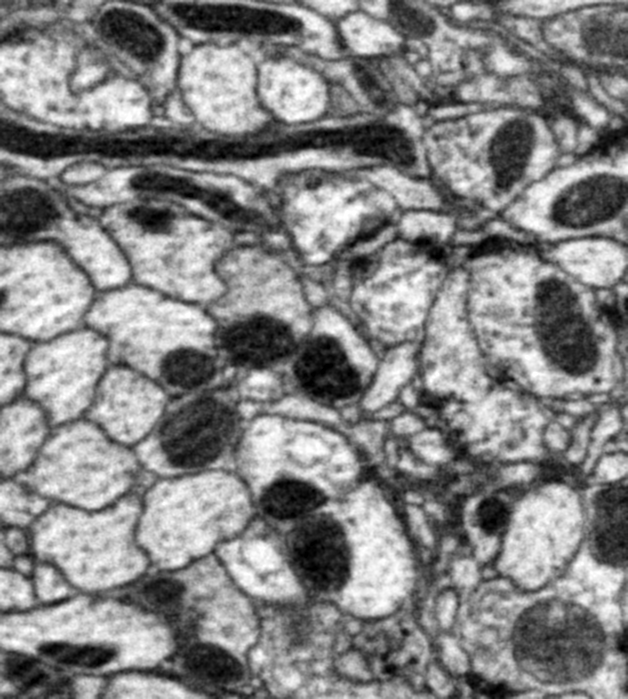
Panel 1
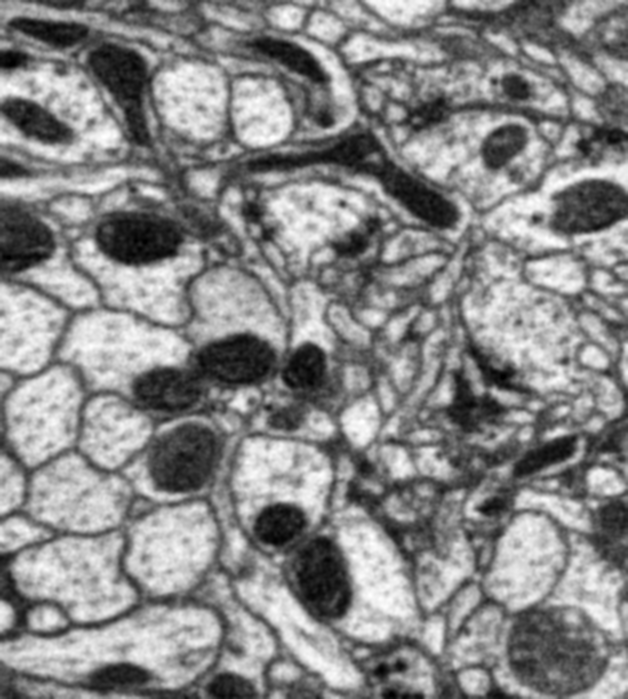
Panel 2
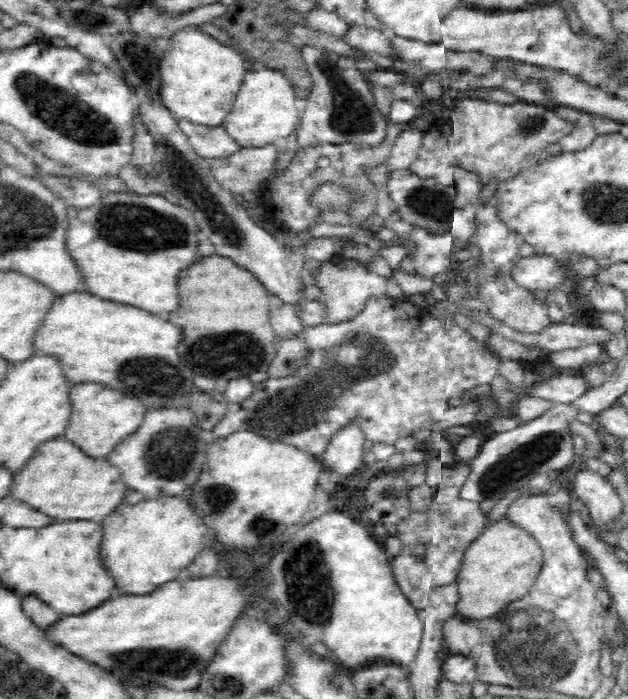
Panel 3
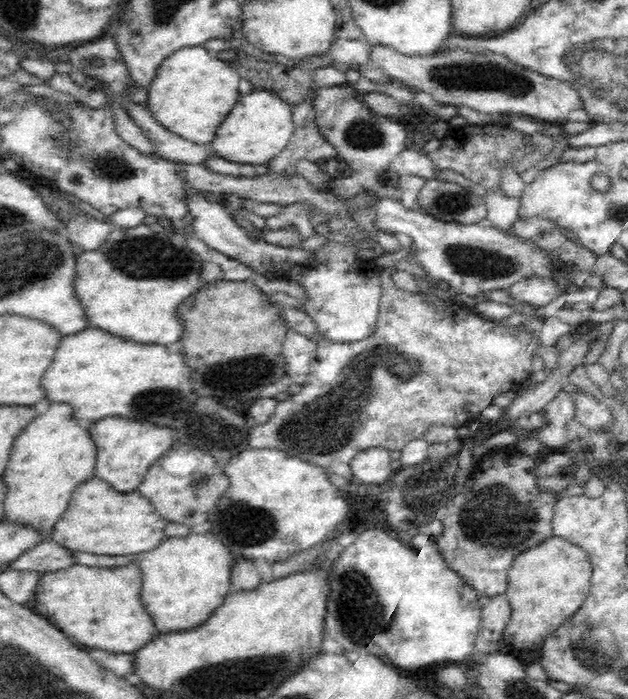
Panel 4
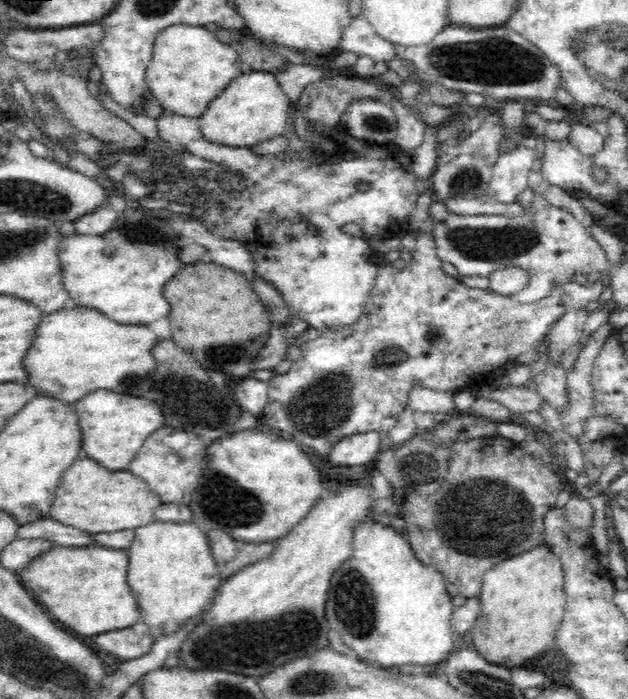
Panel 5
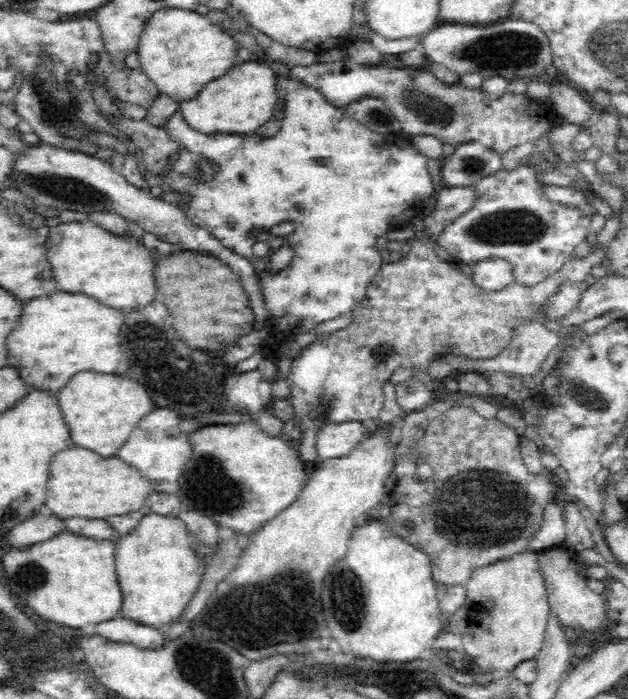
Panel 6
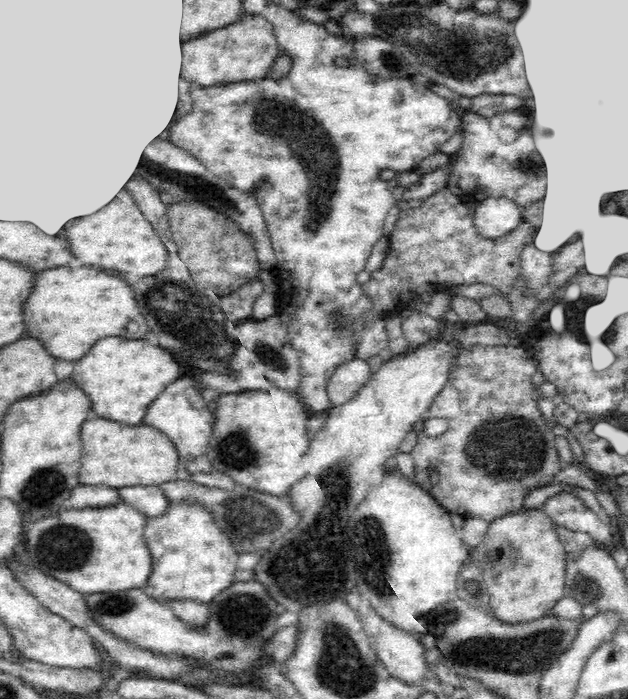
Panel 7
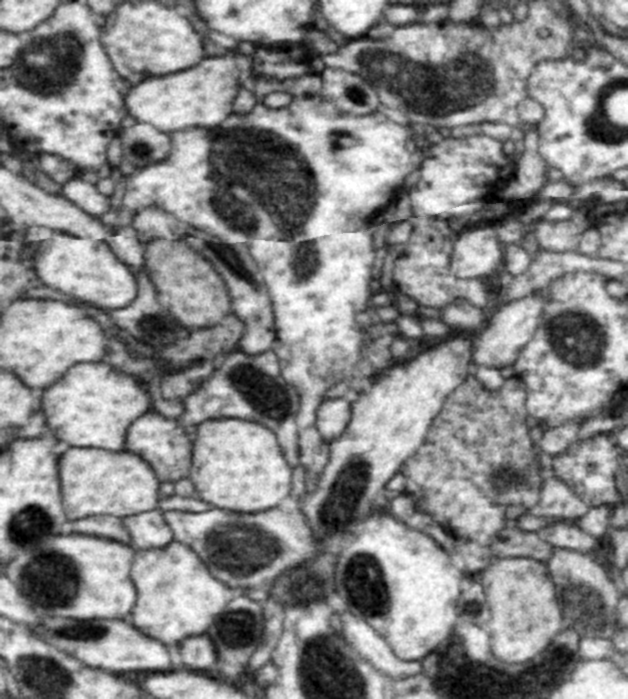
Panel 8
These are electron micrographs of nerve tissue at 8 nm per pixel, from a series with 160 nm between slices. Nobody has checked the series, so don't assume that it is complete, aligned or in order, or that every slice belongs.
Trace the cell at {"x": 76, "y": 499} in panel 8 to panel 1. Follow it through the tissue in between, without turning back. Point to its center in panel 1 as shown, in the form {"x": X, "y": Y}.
{"x": 78, "y": 465}

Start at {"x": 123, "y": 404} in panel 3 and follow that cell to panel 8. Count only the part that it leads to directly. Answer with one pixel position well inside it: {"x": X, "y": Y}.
{"x": 92, "y": 406}

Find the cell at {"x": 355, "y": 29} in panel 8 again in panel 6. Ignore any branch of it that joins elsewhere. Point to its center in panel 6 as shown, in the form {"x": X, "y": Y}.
{"x": 400, "y": 2}

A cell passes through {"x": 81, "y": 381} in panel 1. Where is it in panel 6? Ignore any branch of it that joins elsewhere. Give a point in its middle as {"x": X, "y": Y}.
{"x": 15, "y": 452}

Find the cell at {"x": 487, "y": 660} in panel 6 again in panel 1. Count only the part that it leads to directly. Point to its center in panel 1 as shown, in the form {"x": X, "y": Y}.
{"x": 546, "y": 526}

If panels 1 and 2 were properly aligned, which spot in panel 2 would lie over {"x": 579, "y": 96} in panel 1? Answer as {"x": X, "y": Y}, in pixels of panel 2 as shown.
{"x": 558, "y": 104}

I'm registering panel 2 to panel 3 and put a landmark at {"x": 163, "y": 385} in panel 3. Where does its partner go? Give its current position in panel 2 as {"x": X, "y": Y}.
{"x": 168, "y": 396}

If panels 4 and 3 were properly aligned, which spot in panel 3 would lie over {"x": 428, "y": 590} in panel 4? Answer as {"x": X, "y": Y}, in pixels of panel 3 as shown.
{"x": 373, "y": 597}

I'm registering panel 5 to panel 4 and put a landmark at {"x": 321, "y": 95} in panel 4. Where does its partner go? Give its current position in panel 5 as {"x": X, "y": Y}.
{"x": 324, "y": 76}

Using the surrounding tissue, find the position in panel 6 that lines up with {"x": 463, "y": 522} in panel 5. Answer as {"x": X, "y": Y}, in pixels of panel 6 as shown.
{"x": 455, "y": 513}

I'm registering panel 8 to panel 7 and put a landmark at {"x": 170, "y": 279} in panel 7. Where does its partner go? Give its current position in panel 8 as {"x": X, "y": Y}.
{"x": 150, "y": 304}

